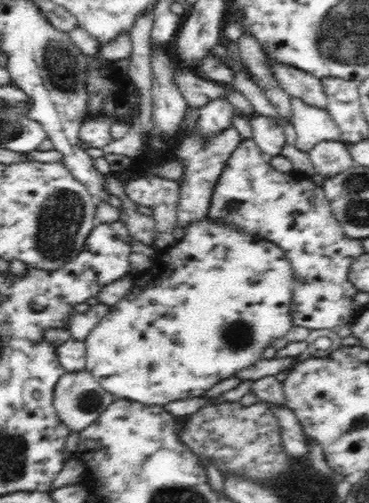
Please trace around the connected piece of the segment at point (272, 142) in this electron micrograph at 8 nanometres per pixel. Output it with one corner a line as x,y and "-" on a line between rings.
254,114
249,117
252,126
252,139
267,157
280,155
286,144
284,128
272,117

